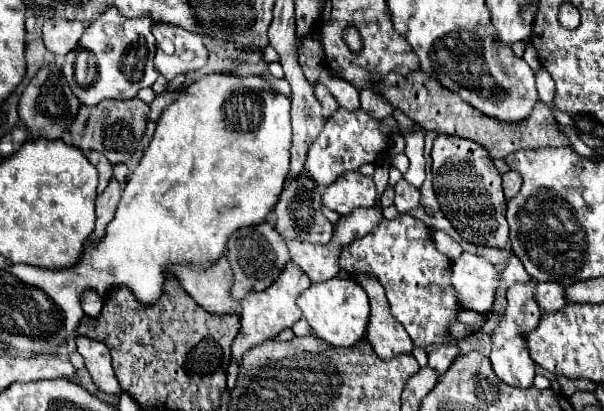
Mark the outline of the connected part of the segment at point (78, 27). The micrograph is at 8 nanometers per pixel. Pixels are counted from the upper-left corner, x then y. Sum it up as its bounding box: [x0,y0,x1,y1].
[42,19,86,55]

